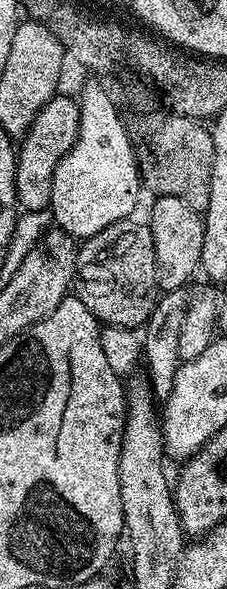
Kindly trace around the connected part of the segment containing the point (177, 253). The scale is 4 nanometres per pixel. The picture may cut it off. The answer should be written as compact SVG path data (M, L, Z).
M174 196L157 197L152 215L146 218L154 236L154 264L158 268L158 284L161 291L185 289L200 270L200 257L204 243L204 219L201 211L190 208L186 200Z

